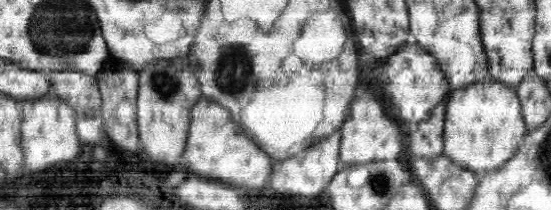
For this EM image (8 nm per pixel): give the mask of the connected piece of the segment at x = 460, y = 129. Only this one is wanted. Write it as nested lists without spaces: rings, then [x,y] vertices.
[[[489,80],[453,89],[447,101],[445,101],[446,118],[442,154],[448,156],[460,167],[476,171],[478,174],[503,166],[515,154],[521,139],[528,131],[523,109],[520,105],[520,97],[517,95],[517,89],[518,87]]]

